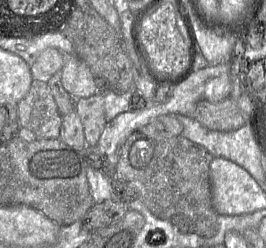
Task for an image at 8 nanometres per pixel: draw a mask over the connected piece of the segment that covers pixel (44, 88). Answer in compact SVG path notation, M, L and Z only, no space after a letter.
M33 80L17 109L20 127L31 130L38 139L59 138L62 116L47 82Z

